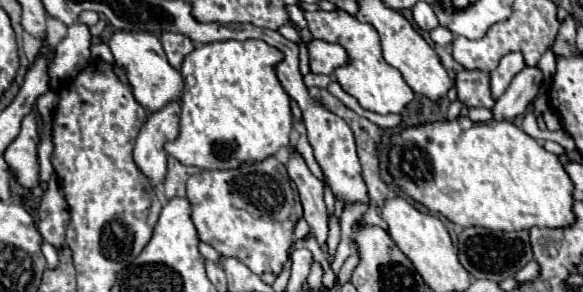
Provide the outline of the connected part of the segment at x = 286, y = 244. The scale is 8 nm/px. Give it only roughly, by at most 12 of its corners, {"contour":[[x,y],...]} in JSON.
{"contour":[[276,158],[188,180],[202,242],[256,276],[288,260],[302,202]]}

